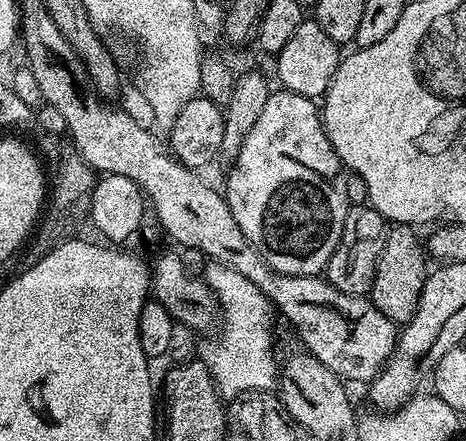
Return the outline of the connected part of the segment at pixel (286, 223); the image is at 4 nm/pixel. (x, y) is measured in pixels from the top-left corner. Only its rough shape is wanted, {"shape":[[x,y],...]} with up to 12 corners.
{"shape":[[273,90],[222,194],[283,275],[320,275],[346,168],[317,104]]}

